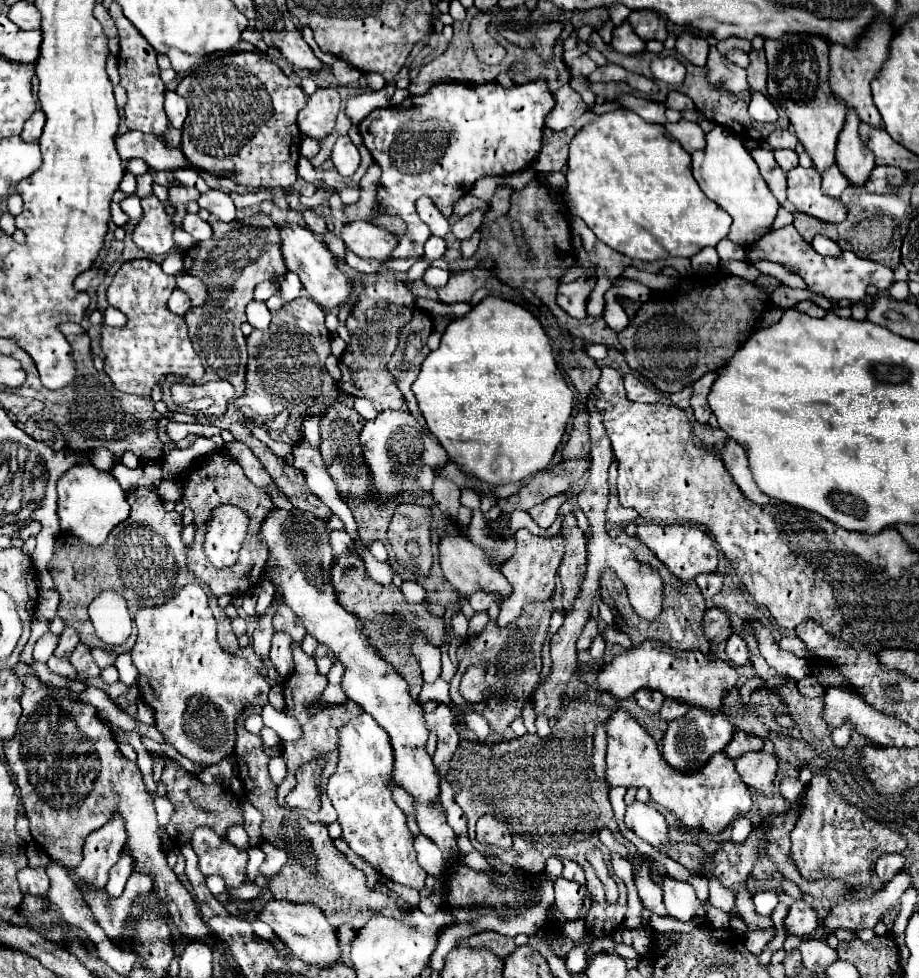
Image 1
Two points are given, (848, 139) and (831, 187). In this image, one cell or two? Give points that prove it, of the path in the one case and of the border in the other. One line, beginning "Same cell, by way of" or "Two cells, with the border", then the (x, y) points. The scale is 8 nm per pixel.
Two cells, with the border (835, 163), (840, 167), (840, 170), (844, 173), (844, 176), (848, 178), (848, 180), (850, 181), (850, 185)

